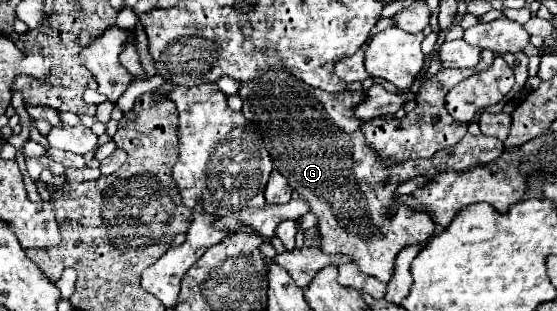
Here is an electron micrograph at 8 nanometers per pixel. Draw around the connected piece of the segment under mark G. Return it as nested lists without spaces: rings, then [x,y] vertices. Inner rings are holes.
[[[278,71],[240,85],[238,95],[244,101],[242,113],[248,121],[258,125],[264,137],[274,169],[288,179],[290,187],[294,187],[294,191],[310,203],[312,213],[318,215],[322,251],[326,255],[350,255],[364,275],[384,283],[392,279],[394,259],[404,247],[422,245],[436,233],[436,225],[430,217],[416,213],[406,205],[402,205],[394,217],[386,217],[396,187],[418,175],[432,179],[454,167],[464,171],[486,165],[504,151],[504,143],[496,137],[466,133],[460,143],[446,147],[428,159],[386,165],[366,145],[360,131],[362,123],[354,117],[354,105],[364,97],[362,91],[328,93],[296,81],[286,71]],[[384,179],[392,179],[392,183],[382,185]]]

